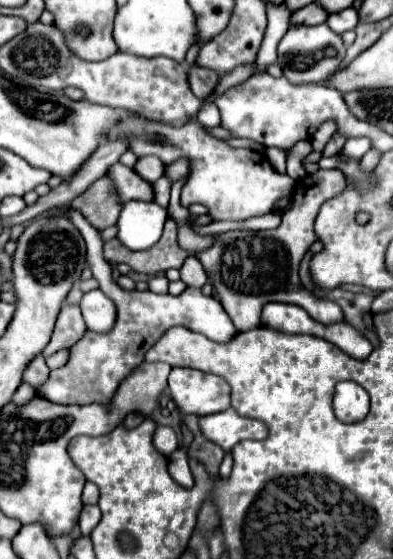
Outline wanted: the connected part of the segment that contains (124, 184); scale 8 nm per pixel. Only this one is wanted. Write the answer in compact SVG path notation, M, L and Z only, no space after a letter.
M118 162L108 172L114 178L114 184L120 194L120 202L128 202L128 200L150 202L150 200L154 200L152 186L146 180L142 180L132 168Z

